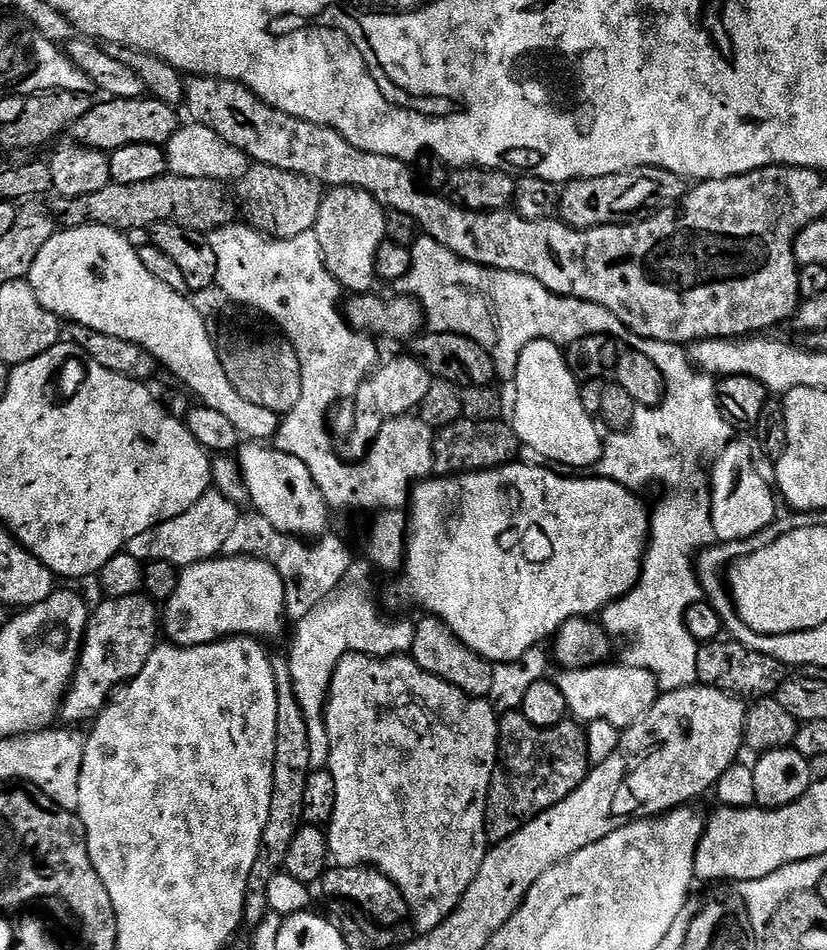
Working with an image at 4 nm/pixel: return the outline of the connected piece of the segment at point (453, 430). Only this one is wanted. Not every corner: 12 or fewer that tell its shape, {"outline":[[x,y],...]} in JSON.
{"outline":[[466,420],[435,433],[434,472],[455,478],[517,459],[516,431]]}

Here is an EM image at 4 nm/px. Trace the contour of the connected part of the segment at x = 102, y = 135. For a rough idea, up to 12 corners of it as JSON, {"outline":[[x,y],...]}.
{"outline":[[155,98],[97,103],[70,129],[111,154],[167,145],[182,126]]}

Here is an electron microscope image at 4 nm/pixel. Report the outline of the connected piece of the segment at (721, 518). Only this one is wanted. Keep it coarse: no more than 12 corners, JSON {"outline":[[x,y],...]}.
{"outline":[[729,445],[710,474],[716,540],[776,520],[778,496],[748,452]]}

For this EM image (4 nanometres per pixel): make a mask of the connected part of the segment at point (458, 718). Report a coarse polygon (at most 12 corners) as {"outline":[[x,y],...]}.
{"outline":[[349,654],[328,855],[432,932],[490,847],[487,699]]}

